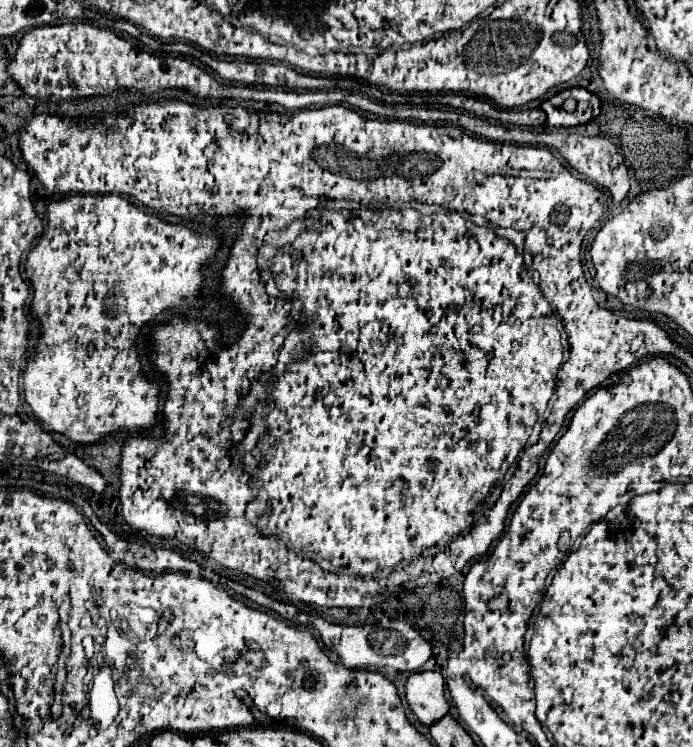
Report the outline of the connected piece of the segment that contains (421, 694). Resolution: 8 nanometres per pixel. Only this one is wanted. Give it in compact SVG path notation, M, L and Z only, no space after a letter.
M420 671L410 675L406 681L406 699L418 721L428 727L450 711L440 671Z

